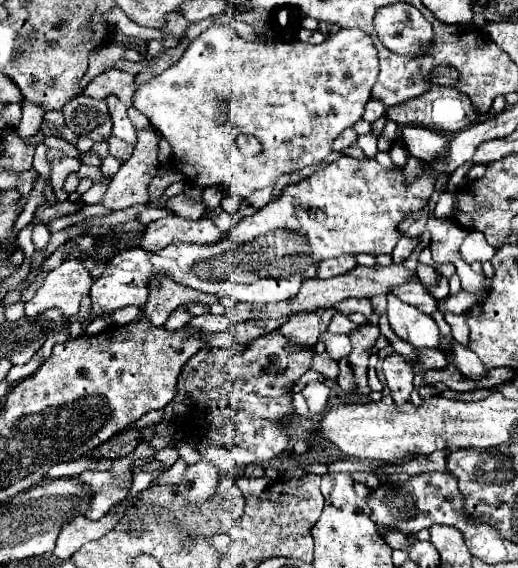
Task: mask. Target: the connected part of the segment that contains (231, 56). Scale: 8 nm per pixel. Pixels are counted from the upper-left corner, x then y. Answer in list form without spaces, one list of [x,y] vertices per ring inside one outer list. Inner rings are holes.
[[[222,23],[212,25],[196,37],[176,65],[146,83],[140,83],[132,105],[146,115],[152,127],[156,127],[170,143],[178,163],[176,169],[182,175],[202,189],[222,185],[228,195],[246,199],[254,191],[272,185],[272,181],[284,173],[292,173],[308,165],[324,167],[324,159],[332,153],[332,141],[362,117],[376,77],[378,53],[374,51],[372,39],[360,29],[340,29],[336,35],[326,37],[324,43],[313,45],[300,40],[244,41],[230,23]],[[190,103],[204,105],[194,105],[194,115],[190,115]],[[220,103],[226,103],[228,119],[224,121],[224,131],[214,131],[214,111],[222,115]],[[242,133],[254,135],[262,143],[262,151],[258,155],[246,159],[240,153],[238,135]]]

